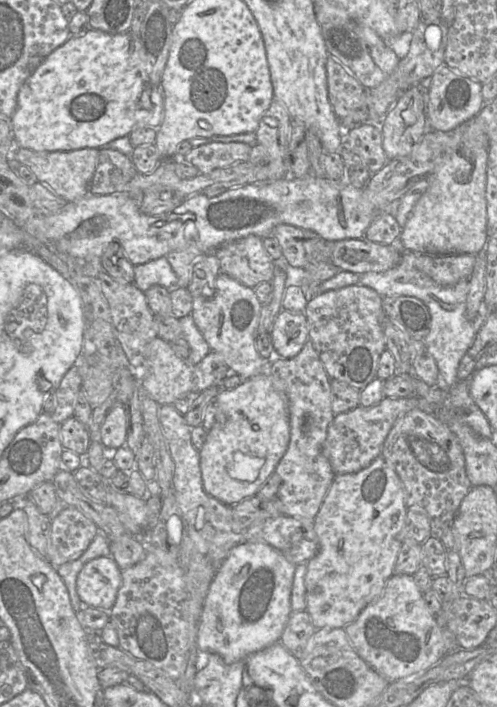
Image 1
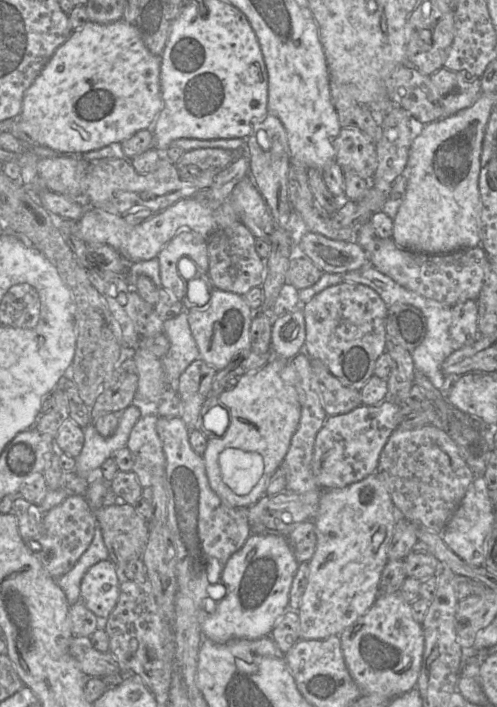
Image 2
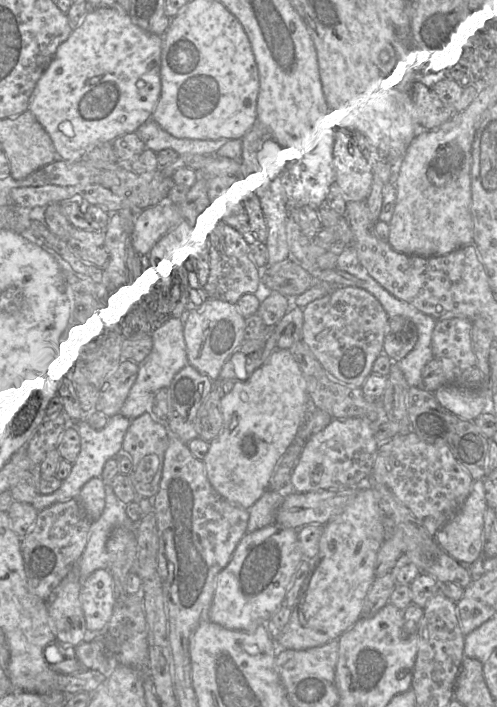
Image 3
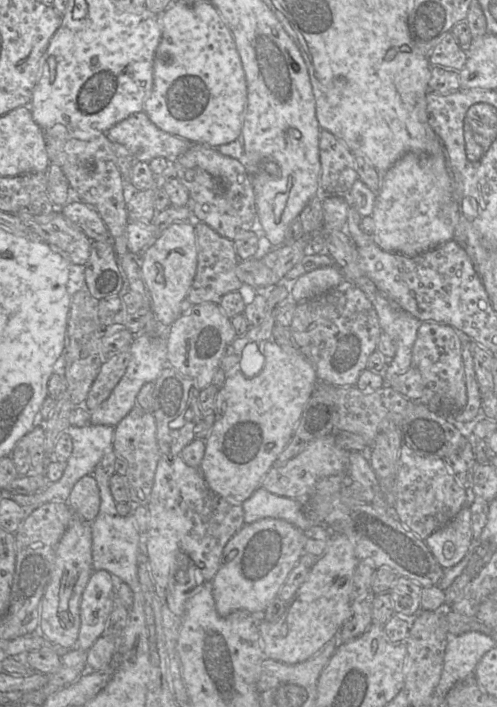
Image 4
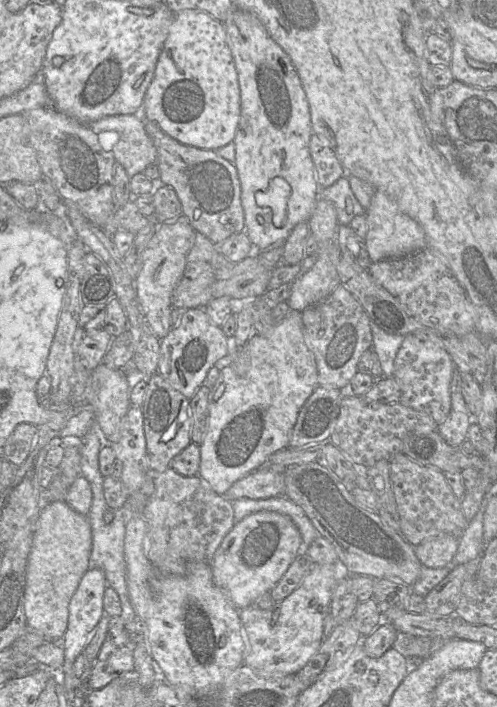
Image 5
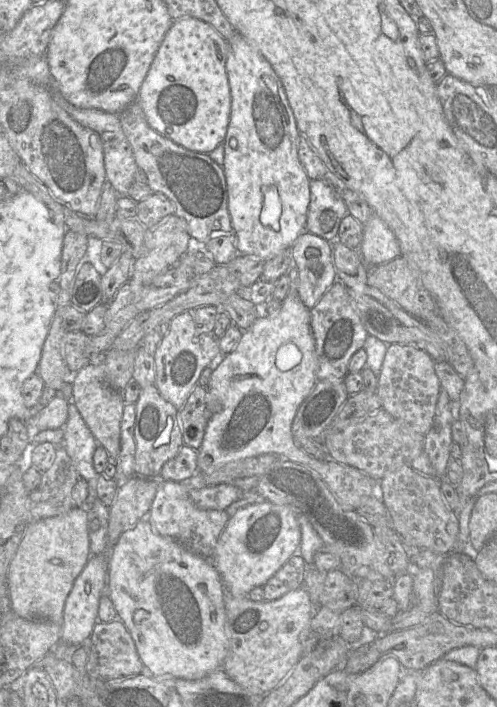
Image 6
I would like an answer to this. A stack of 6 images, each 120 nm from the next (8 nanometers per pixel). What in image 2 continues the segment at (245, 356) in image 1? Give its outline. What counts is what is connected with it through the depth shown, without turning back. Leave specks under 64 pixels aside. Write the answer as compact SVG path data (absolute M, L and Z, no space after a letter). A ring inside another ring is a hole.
M213 288L207 304L186 310L186 313L199 358L216 371L224 368L236 352L251 350L249 332L253 310L247 305L243 296Z

